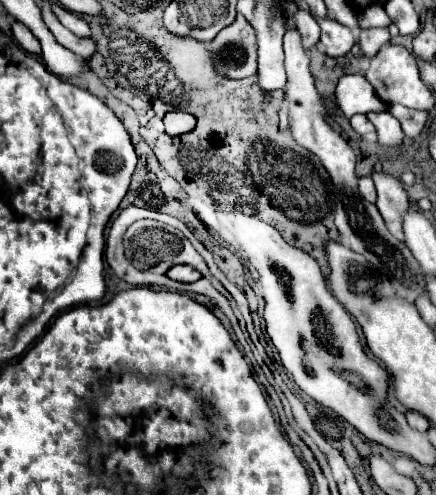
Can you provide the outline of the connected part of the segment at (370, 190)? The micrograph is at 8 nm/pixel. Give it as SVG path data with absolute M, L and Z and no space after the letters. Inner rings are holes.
M366 176L366 178L360 178L360 192L362 192L362 196L368 200L368 202L376 202L376 188L374 188L374 184L372 184L372 180Z

